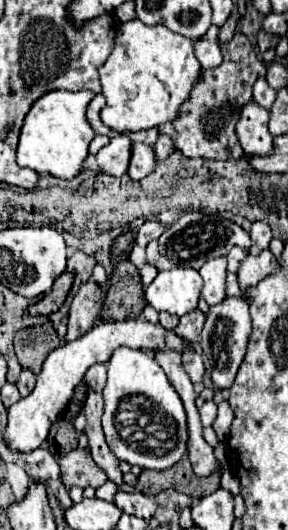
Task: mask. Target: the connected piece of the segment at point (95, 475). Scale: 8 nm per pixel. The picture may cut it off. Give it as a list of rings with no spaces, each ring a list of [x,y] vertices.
[[[74,449],[60,459],[62,481],[66,487],[100,487],[108,481],[106,473],[94,463],[88,449]]]

